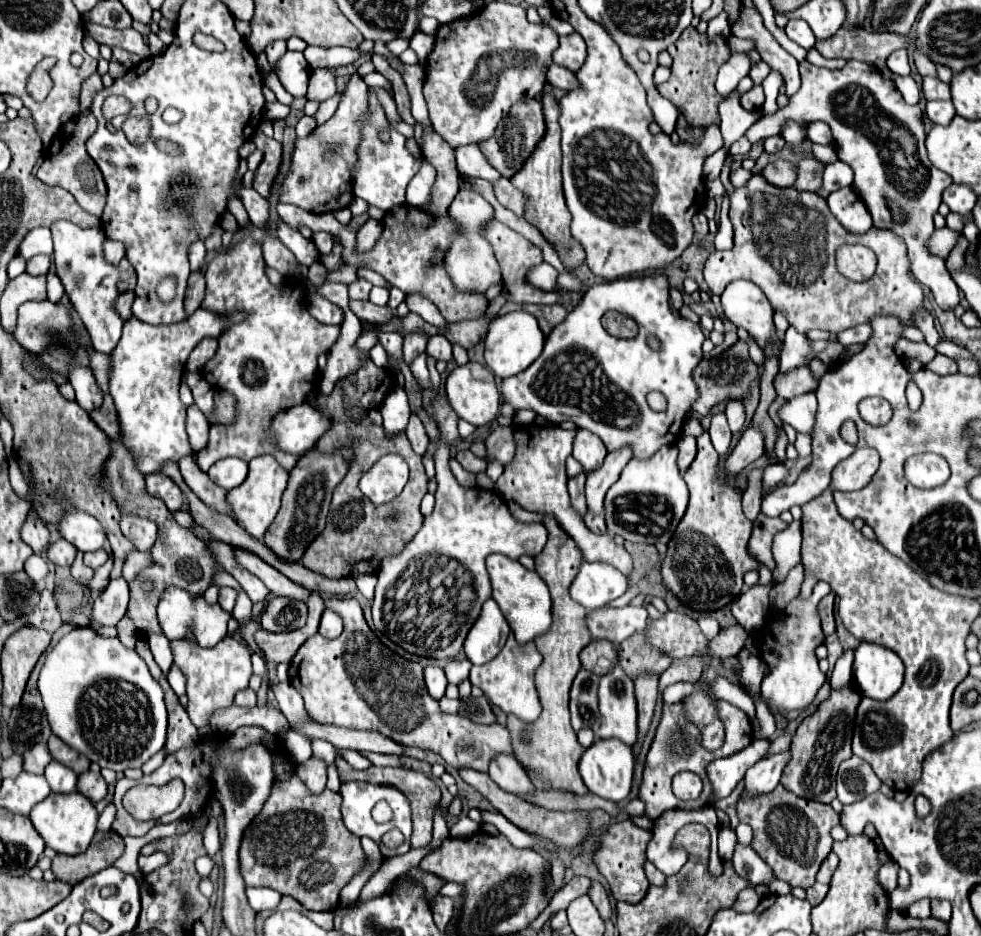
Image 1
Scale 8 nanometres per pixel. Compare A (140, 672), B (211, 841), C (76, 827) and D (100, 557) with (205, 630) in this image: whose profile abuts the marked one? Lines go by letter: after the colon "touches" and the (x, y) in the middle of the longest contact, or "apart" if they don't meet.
A: apart
B: apart
C: apart
D: apart

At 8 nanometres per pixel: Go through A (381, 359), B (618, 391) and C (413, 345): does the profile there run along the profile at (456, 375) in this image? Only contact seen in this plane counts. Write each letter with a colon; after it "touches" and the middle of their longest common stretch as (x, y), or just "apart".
A: apart
B: touches (500, 395)
C: apart

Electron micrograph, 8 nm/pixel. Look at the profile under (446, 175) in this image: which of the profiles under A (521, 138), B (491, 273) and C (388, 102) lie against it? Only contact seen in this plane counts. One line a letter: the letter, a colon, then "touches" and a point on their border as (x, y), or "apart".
A: apart
B: touches (451, 202)
C: apart

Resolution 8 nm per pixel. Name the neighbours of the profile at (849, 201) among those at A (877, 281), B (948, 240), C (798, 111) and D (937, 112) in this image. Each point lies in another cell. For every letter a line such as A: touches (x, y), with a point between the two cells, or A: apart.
A: touches (843, 225)
B: apart
C: touches (864, 202)
D: apart

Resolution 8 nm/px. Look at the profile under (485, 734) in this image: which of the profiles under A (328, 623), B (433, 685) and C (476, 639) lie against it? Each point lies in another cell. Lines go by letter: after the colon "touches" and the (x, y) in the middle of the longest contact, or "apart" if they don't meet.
A: touches (342, 625)
B: touches (426, 686)
C: apart

